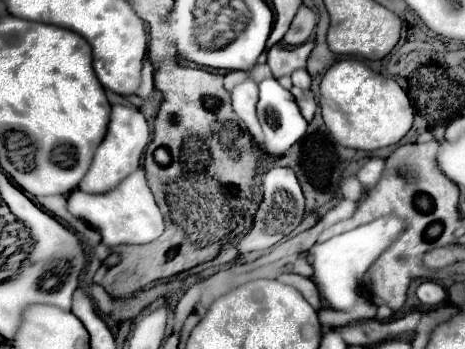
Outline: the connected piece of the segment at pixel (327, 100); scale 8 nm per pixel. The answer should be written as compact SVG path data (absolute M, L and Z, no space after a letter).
M341 59L333 63L319 85L319 107L331 139L343 147L375 151L395 145L413 125L413 107L393 77L375 73L359 59Z

